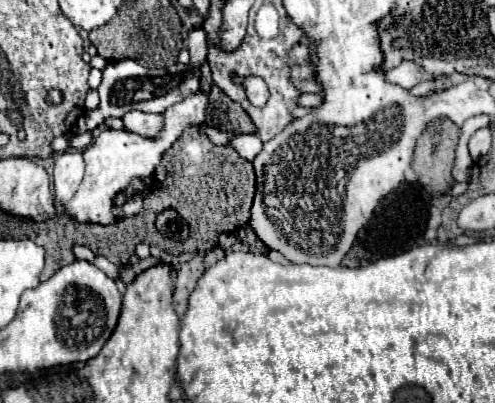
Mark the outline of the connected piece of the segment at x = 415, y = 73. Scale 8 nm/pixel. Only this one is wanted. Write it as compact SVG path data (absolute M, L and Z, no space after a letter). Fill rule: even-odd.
M405 61L405 63L401 63L399 67L387 71L385 77L387 77L389 83L393 83L393 85L399 85L399 87L403 87L403 89L409 89L409 87L417 85L417 83L423 79L423 71L421 71L421 67L417 67L415 63Z

